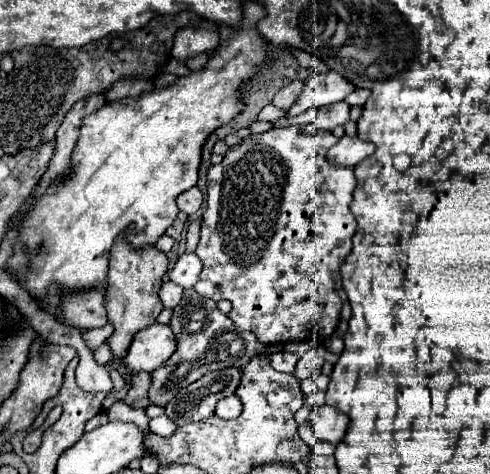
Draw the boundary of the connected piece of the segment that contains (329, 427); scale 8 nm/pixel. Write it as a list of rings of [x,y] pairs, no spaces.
[[[325,404],[325,406],[319,406],[319,408],[311,410],[308,422],[315,426],[315,434],[319,436],[319,440],[339,444],[345,430],[347,430],[349,418],[343,412]]]

